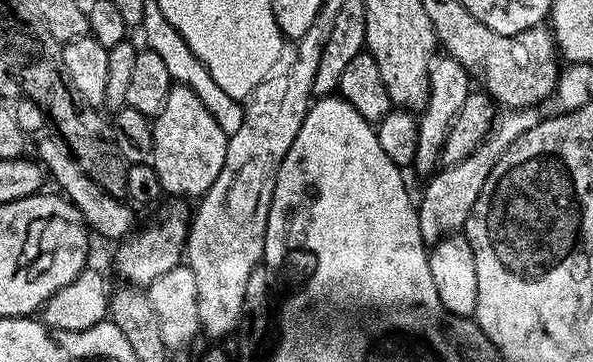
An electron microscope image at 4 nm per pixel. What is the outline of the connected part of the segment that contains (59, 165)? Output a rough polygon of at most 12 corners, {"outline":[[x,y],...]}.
{"outline":[[52,138],[37,159],[88,229],[118,242],[136,227],[132,205],[109,194]]}

